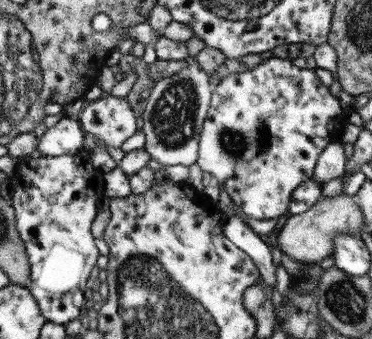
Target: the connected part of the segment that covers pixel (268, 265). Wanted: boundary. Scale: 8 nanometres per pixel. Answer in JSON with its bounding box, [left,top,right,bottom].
[224,216,277,289]

